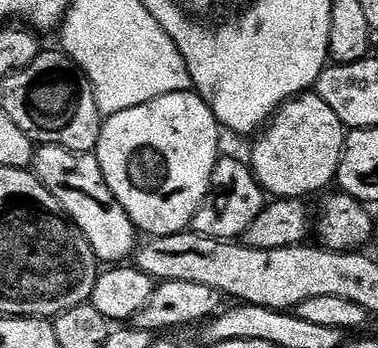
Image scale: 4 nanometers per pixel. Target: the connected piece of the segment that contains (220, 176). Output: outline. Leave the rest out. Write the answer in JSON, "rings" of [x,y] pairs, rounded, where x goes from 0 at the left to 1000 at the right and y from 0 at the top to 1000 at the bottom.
{"rings":[[[603,443],[585,445],[566,477],[561,532],[550,537],[545,569],[519,606],[519,621],[503,647],[505,664],[529,678],[553,678],[569,690],[624,695],[646,675],[646,664],[693,615],[704,592],[704,555],[696,534],[677,520],[664,480]]]}

